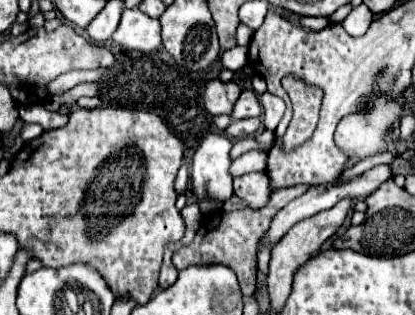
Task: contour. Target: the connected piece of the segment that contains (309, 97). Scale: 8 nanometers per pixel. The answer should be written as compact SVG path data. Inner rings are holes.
M284 77L282 87L286 89L292 105L294 105L294 117L284 133L280 137L280 147L284 151L292 151L294 147L308 141L316 129L318 123L318 111L322 103L322 91L314 89L310 85L302 85L302 81L294 77Z

